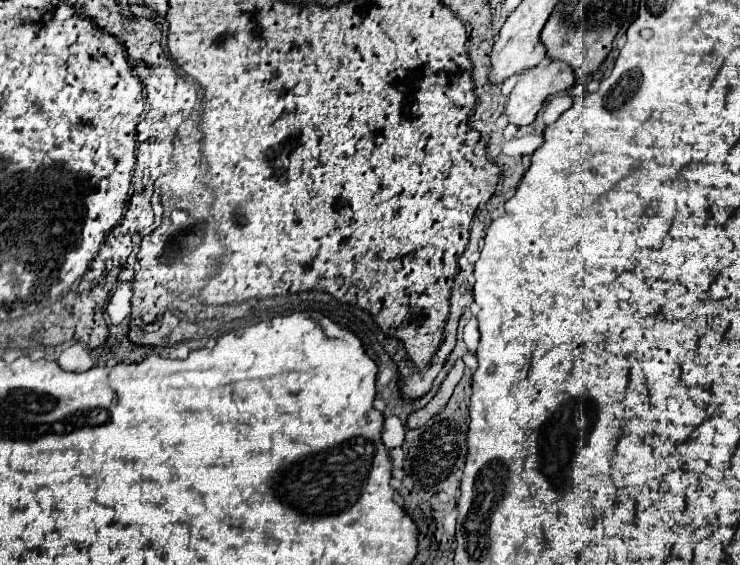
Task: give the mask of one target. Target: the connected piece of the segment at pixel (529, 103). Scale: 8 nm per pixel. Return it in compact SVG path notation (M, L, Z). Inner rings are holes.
M545 61L523 73L523 79L513 87L507 113L513 125L531 125L545 97L561 93L575 85L575 71L563 61Z

